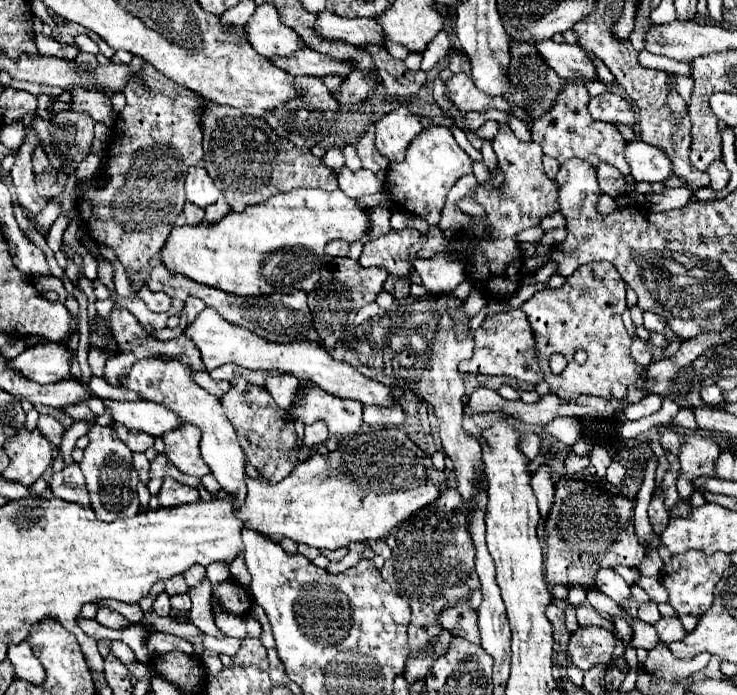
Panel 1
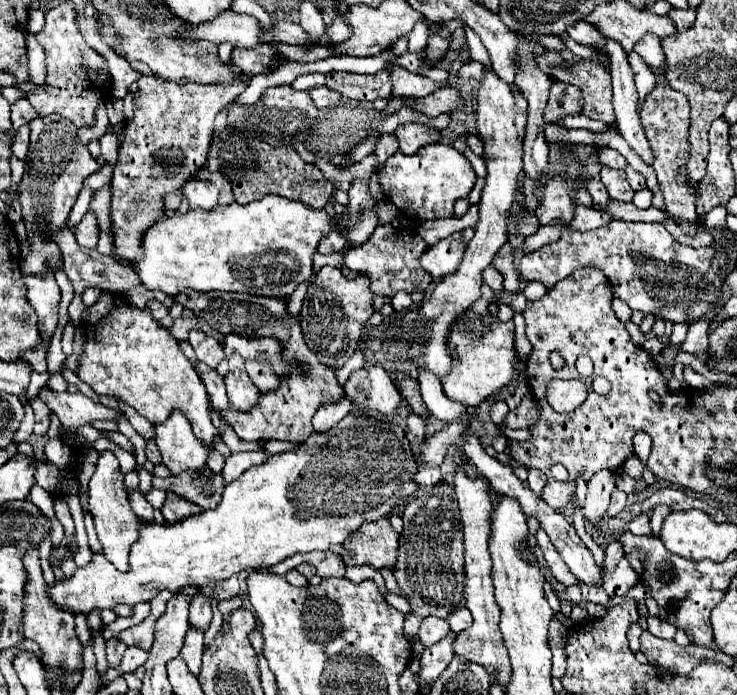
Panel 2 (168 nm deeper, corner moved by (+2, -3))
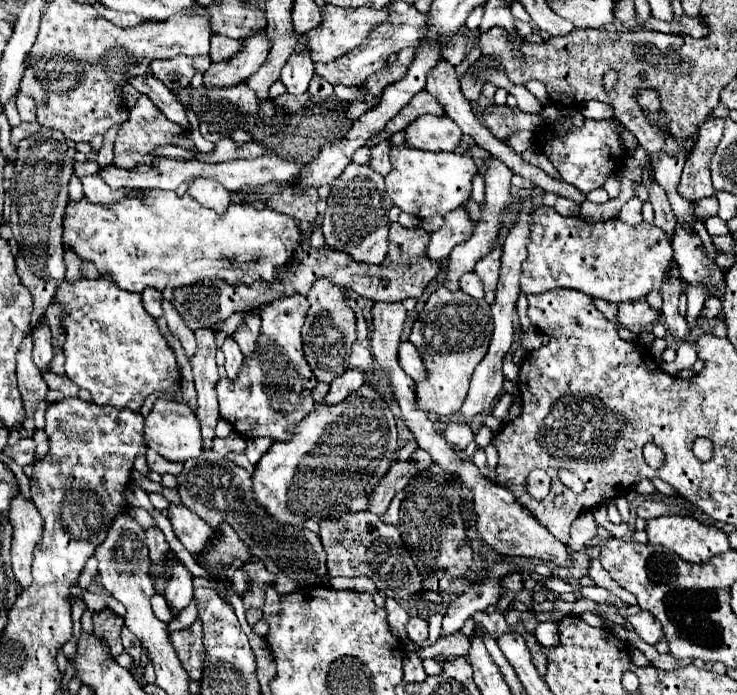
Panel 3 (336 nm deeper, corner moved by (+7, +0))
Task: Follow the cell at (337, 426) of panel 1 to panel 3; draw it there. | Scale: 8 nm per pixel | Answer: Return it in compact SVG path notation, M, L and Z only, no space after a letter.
M302 294L284 296L262 306L262 330L256 342L256 352L244 360L236 380L220 378L216 384L220 416L232 424L234 432L246 440L270 436L274 440L290 440L296 424L312 412L316 404L312 386L318 382L302 352L300 328L308 310L308 300Z

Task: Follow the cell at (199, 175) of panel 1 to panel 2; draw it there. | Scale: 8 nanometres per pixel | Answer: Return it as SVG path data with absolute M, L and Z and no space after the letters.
M189 179L189 183L185 183L185 187L183 187L183 193L187 195L191 207L201 207L205 211L213 211L217 207L219 191L209 181Z

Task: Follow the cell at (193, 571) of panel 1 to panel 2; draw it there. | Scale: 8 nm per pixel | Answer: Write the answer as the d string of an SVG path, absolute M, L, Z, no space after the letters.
M199 593L193 597L191 607L189 607L189 627L191 629L199 629L199 631L207 631L211 625L211 601Z

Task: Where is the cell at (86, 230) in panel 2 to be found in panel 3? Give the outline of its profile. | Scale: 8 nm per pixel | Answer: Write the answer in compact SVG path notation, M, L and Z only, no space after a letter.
M86 176L82 178L82 186L84 186L84 196L86 200L90 200L92 204L98 204L98 200L122 200L122 198L144 198L146 190L138 190L138 188L120 188L120 190L112 190L108 188L108 184L100 178L100 176Z

